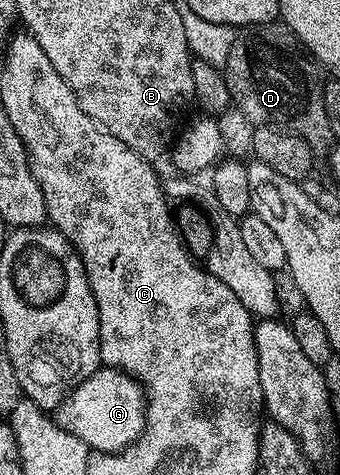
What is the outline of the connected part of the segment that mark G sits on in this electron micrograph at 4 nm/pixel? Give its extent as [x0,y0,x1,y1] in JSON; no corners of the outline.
[52,365,146,452]

